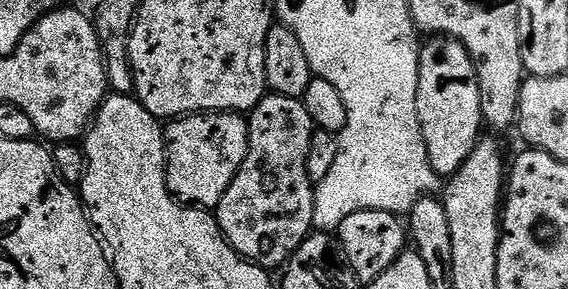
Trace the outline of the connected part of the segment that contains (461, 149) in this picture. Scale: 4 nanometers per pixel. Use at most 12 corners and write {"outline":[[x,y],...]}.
{"outline":[[421,45],[419,123],[438,177],[482,136],[481,88],[467,47]]}

